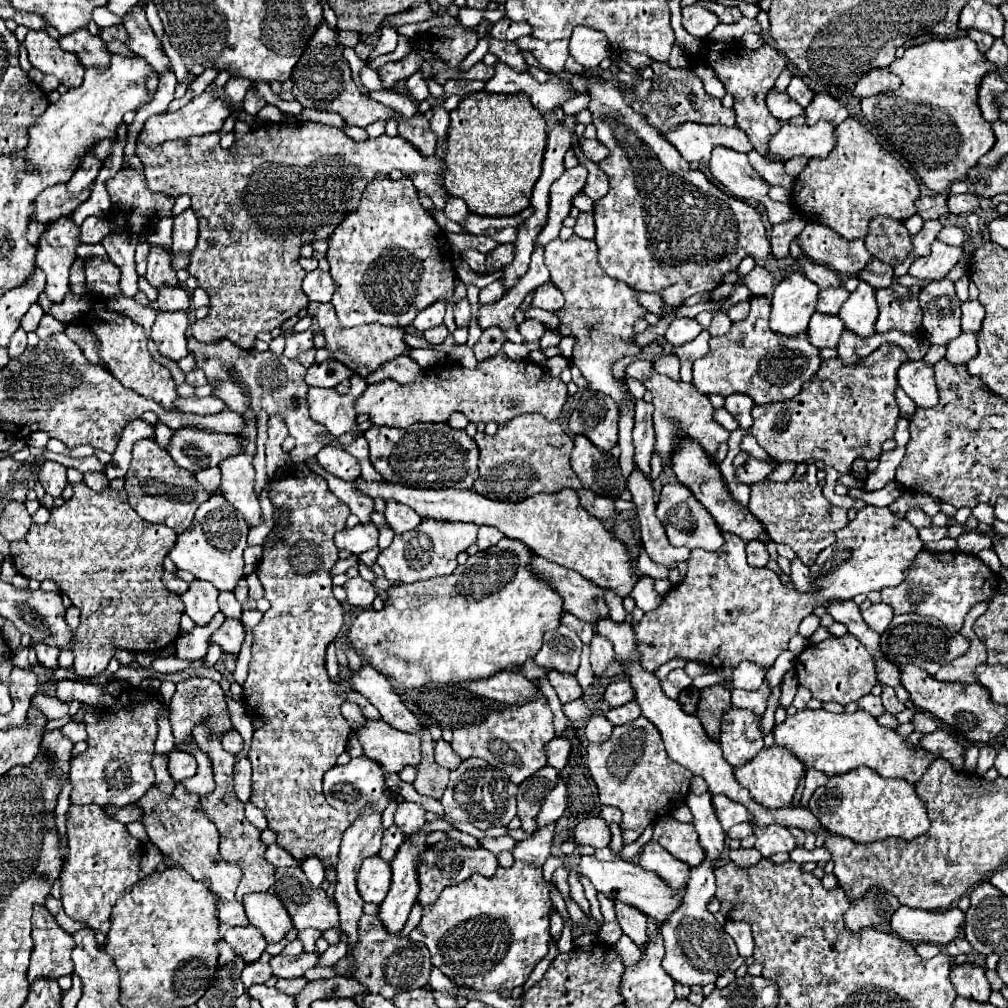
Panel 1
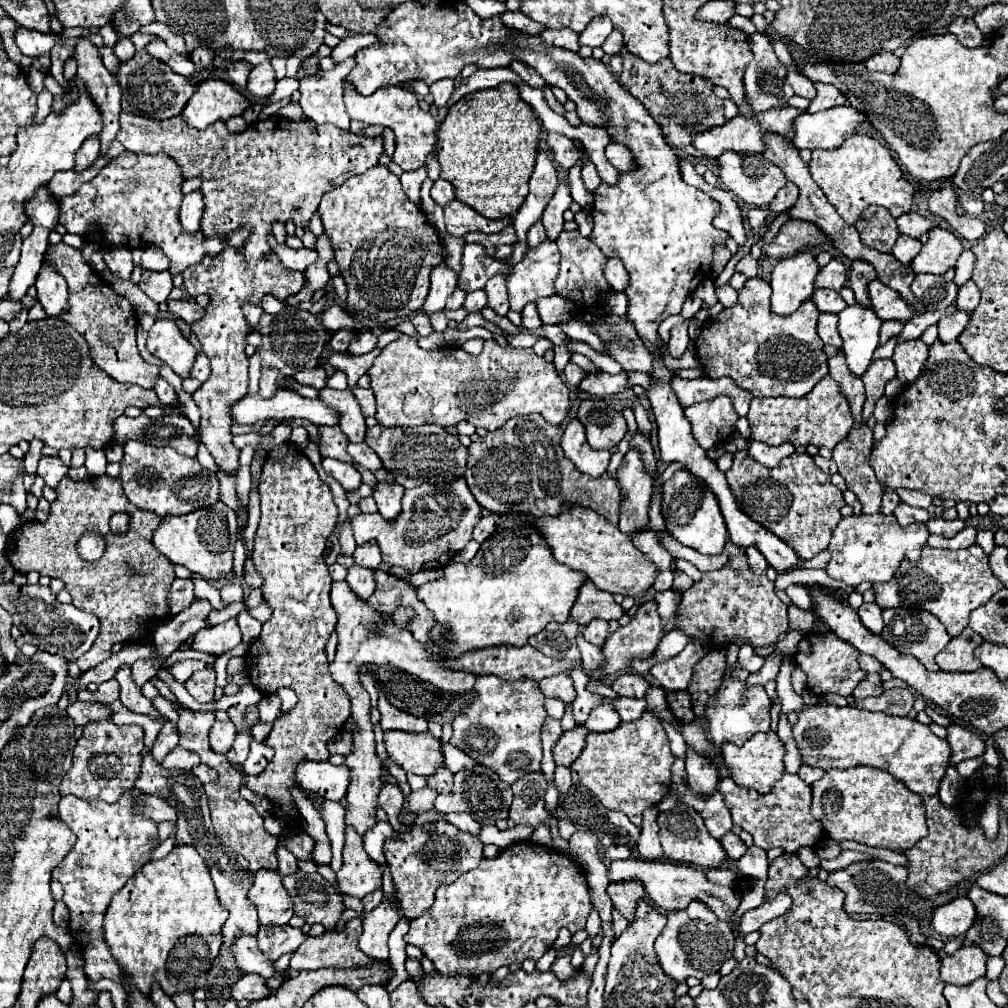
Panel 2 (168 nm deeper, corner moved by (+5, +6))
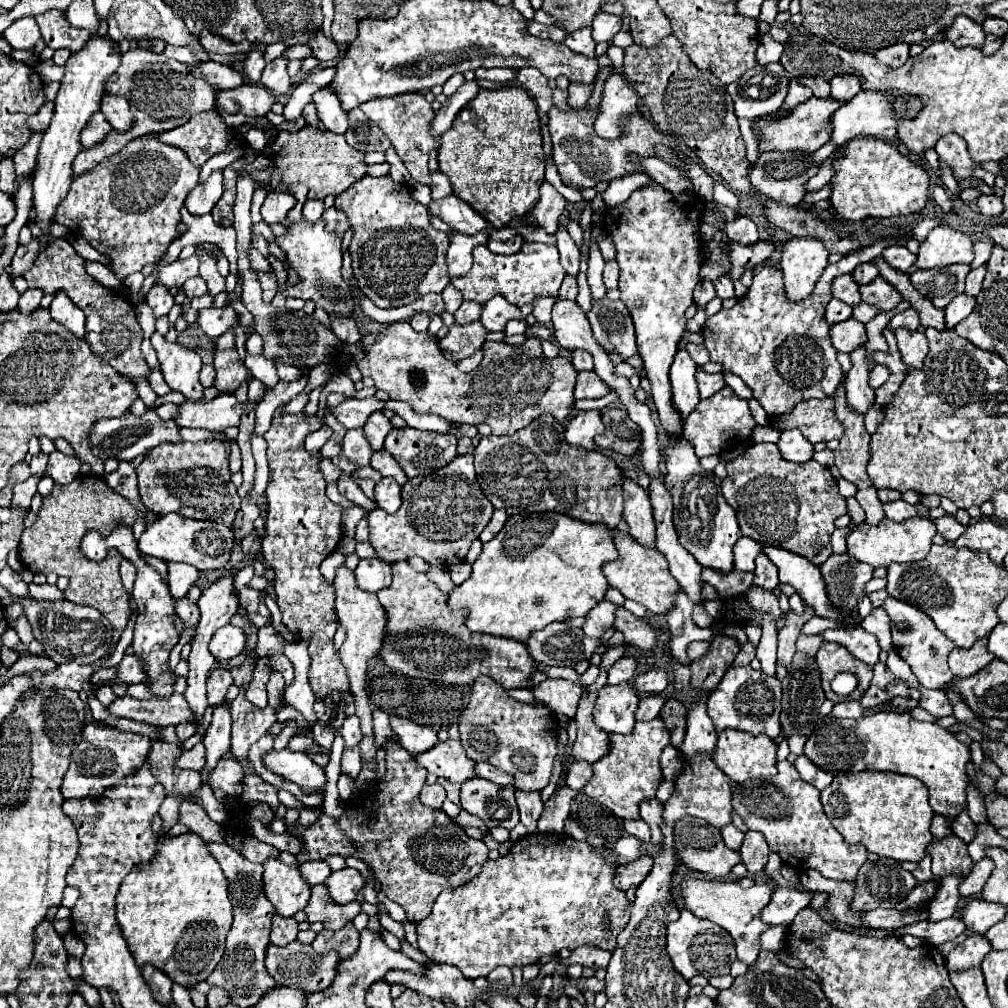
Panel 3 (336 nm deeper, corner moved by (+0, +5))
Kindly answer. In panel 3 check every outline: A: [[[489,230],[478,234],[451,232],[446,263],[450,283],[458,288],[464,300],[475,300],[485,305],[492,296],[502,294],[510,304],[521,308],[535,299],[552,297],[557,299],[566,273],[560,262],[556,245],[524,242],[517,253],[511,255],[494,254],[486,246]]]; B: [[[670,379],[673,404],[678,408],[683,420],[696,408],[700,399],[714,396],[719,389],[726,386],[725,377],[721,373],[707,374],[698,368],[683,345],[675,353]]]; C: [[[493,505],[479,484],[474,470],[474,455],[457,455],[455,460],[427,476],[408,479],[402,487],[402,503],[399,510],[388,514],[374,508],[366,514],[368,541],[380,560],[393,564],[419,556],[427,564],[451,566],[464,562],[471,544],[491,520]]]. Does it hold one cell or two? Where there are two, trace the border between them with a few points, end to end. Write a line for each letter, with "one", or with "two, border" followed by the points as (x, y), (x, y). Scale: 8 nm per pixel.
A: two, border (485, 245), (479, 244), (471, 251), (472, 264), (464, 275), (450, 279)
B: two, border (699, 368), (695, 372), (695, 380), (700, 398)
C: one

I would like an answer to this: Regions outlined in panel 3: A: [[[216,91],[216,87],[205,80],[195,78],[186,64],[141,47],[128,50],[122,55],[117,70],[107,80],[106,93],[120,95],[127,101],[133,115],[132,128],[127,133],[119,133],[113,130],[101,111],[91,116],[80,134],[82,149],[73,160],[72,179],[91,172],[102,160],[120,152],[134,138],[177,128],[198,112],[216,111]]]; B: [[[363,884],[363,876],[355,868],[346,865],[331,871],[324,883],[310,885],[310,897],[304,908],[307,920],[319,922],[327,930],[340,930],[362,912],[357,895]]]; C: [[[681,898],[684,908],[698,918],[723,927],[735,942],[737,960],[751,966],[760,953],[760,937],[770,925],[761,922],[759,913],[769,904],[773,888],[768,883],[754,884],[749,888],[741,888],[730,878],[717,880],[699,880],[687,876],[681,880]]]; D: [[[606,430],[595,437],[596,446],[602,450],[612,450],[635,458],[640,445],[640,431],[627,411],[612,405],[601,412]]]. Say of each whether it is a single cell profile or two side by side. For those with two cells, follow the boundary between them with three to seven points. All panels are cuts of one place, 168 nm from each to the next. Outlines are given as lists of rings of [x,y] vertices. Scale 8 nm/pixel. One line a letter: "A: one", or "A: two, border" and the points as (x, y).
A: two, border (113, 130), (101, 142), (88, 149), (82, 149)
B: two, border (324, 882), (328, 894), (337, 903), (356, 901)
C: one
D: one

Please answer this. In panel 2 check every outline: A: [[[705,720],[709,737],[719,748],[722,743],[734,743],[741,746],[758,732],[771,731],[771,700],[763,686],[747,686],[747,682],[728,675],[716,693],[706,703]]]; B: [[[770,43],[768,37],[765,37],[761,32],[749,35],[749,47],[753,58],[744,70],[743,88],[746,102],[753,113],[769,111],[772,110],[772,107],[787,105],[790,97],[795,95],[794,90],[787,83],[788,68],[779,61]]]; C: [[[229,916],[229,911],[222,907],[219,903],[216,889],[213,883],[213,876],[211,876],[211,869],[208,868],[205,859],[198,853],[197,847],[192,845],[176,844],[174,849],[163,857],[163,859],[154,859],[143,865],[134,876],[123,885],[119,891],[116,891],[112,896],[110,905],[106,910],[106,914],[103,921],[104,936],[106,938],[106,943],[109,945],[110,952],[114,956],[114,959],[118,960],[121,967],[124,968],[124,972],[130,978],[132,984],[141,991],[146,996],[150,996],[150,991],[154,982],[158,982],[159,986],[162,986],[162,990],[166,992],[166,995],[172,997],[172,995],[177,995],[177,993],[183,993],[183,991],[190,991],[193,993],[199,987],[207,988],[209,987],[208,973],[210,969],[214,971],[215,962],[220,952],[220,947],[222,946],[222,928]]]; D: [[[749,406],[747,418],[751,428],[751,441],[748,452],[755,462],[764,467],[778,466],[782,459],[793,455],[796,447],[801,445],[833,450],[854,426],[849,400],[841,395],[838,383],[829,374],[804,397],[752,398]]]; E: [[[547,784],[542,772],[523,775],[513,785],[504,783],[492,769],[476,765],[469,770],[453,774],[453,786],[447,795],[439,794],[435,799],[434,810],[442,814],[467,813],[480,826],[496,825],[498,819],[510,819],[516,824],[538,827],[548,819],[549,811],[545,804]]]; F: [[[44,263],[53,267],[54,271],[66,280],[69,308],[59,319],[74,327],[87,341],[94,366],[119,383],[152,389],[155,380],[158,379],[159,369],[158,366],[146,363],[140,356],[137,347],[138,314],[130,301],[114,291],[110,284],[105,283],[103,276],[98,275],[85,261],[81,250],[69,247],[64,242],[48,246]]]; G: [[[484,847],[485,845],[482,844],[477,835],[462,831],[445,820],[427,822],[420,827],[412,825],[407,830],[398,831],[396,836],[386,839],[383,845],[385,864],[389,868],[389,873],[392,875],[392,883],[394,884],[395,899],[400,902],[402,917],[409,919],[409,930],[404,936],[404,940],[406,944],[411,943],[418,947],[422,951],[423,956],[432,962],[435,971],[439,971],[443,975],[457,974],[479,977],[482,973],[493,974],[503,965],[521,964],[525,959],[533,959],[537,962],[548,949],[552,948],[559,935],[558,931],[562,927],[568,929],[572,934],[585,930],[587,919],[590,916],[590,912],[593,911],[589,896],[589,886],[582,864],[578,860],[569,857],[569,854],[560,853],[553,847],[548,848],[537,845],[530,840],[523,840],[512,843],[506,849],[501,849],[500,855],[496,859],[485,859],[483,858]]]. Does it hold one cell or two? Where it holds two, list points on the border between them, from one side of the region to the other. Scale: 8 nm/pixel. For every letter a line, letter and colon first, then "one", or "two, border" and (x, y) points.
A: one
B: one
C: one
D: two, border (751, 440), (763, 441), (770, 445), (789, 442), (796, 446)
E: two, border (511, 786), (512, 800), (508, 807), (509, 816)
F: one
G: two, border (483, 858), (476, 867), (452, 882), (442, 884), (434, 892), (433, 903), (409, 921)

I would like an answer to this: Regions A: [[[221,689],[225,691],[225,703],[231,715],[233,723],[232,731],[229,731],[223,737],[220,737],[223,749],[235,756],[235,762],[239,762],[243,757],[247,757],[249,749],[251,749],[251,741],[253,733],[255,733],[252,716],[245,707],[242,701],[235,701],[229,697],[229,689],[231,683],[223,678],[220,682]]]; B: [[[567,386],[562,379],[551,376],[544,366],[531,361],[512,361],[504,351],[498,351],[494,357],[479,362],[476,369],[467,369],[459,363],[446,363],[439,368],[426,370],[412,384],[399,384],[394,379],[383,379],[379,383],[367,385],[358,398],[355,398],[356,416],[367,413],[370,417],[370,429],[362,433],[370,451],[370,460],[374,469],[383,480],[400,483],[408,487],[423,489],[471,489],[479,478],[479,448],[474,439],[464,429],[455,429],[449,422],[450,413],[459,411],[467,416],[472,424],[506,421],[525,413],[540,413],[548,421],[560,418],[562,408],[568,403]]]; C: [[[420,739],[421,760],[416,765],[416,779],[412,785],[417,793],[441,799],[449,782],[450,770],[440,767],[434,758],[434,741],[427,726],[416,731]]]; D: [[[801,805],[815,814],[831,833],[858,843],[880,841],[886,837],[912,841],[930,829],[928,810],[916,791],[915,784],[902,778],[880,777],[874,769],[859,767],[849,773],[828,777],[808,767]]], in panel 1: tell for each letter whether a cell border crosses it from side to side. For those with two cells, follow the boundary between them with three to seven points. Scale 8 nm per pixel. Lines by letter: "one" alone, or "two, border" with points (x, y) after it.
A: two, border (233, 728), (242, 737), (243, 745), (242, 749), (234, 755)
B: two, border (447, 422), (418, 422), (412, 423), (406, 428), (386, 424), (373, 424)
C: one
D: two, border (829, 777), (826, 783), (819, 786), (808, 798), (808, 807)

